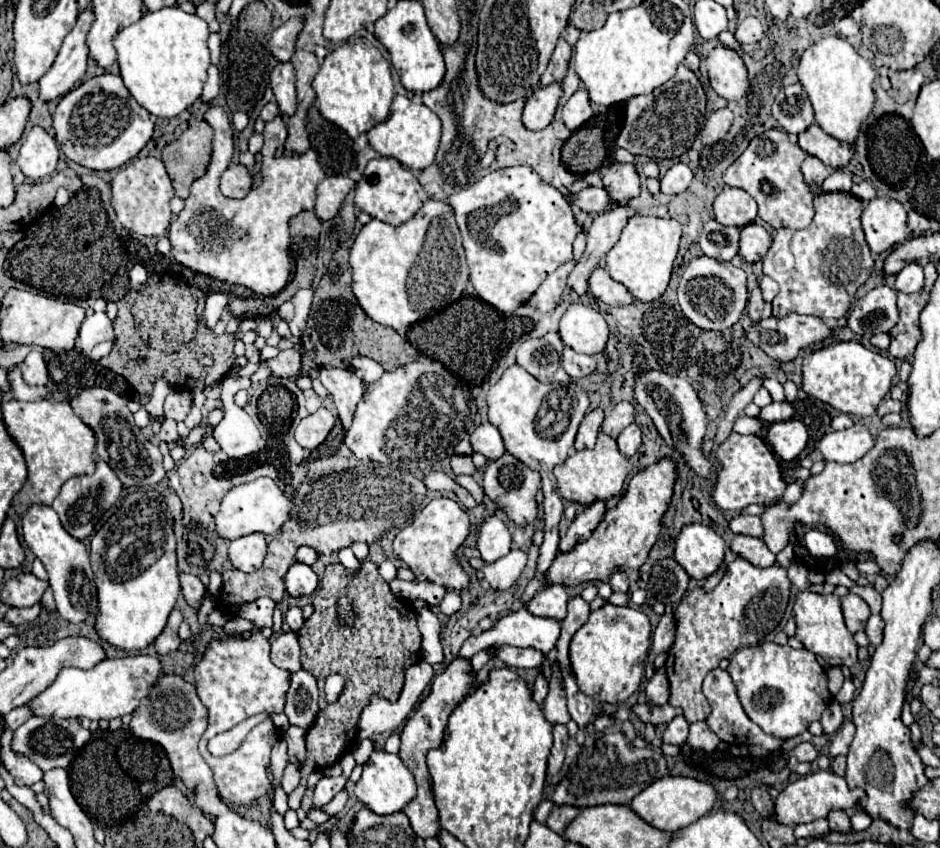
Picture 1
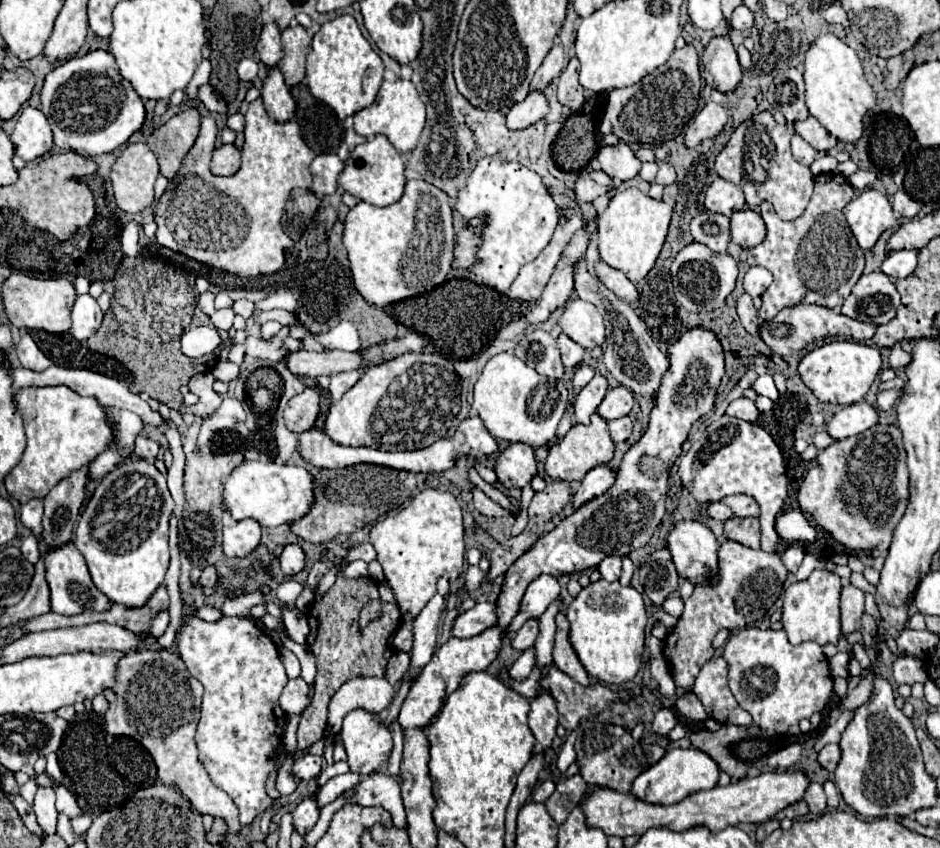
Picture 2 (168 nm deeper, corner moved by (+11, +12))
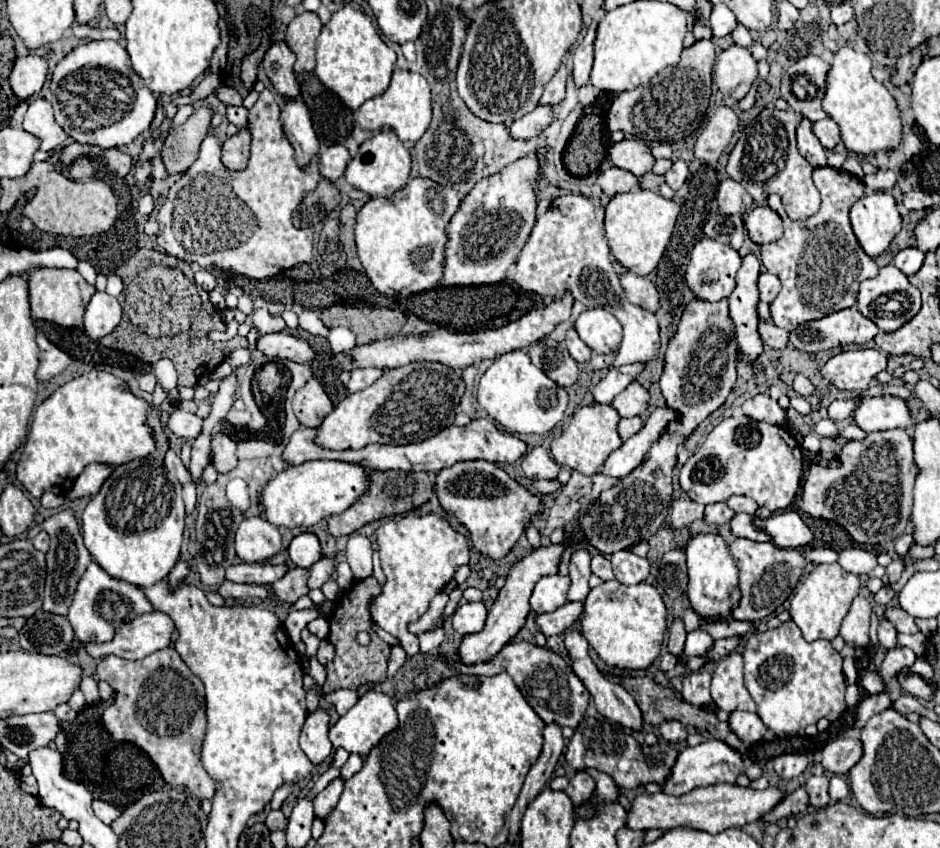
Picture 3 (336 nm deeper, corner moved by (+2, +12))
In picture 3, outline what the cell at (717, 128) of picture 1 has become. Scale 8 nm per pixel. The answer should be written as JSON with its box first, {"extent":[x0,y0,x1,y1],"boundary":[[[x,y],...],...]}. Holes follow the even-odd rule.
{"extent":[694,105,740,165],"boundary":[[[720,105],[710,117],[706,129],[696,139],[694,147],[696,159],[706,165],[716,163],[722,157],[724,149],[728,147],[734,131],[738,129],[738,123],[740,123],[738,115],[730,107]]]}

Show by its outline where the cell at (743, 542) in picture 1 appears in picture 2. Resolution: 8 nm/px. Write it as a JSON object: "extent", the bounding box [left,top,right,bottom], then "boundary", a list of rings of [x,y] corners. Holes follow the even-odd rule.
{"extent":[725,517,761,549],"boundary":[[[731,517],[731,519],[725,521],[725,535],[727,535],[727,539],[737,541],[737,543],[741,543],[745,547],[759,549],[759,543],[761,543],[759,519],[753,519],[753,517],[747,517],[747,519]]]}

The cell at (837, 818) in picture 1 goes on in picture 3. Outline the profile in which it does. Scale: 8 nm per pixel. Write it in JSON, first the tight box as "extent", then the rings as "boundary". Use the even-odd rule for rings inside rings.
{"extent":[806,775,830,809],"boundary":[[[812,775],[808,781],[806,781],[806,791],[808,791],[808,801],[812,807],[820,809],[820,807],[826,807],[830,797],[828,797],[828,777],[826,775]]]}

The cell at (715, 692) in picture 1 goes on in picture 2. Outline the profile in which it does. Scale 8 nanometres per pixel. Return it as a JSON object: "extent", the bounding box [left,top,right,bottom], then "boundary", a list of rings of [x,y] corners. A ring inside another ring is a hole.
{"extent":[693,657,753,725],"boundary":[[[711,657],[701,665],[695,679],[693,693],[703,703],[707,715],[721,725],[753,725],[747,711],[743,711],[729,685],[727,685],[727,663],[723,657]]]}

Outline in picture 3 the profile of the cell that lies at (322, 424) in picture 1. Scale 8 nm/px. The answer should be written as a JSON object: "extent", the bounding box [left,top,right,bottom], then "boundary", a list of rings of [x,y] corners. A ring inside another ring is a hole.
{"extent":[294,377,334,427],"boundary":[[[312,377],[294,395],[294,415],[304,427],[320,427],[322,419],[334,409],[324,387]]]}

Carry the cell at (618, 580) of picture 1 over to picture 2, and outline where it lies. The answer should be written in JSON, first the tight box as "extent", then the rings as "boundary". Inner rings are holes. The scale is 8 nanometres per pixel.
{"extent":[597,555,621,581],"boundary":[[[619,555],[605,557],[597,569],[605,581],[617,581],[621,575],[621,557]]]}

